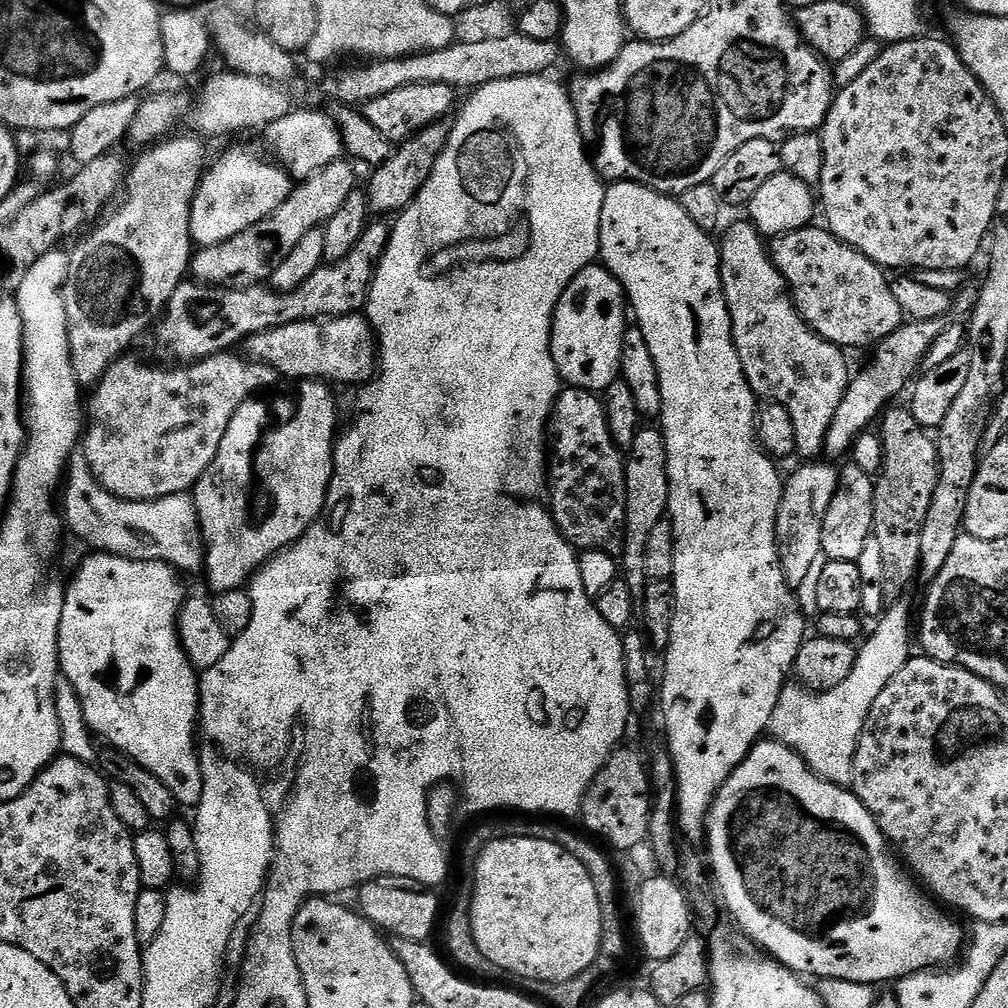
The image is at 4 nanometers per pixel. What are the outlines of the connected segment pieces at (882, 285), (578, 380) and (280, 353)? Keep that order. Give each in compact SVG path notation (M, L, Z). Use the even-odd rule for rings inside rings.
M816 227L799 228L775 237L770 244L772 261L788 283L797 310L818 335L845 350L868 347L871 349L890 334L894 334L894 330L898 330L906 320L902 306L898 306L894 298L889 277L884 277L887 276L885 269L861 252L853 250L850 245L844 244L834 233L829 232L827 227Z
M596 262L588 268L583 268L570 282L570 286L566 286L552 319L552 357L561 381L565 385L587 392L605 392L621 375L620 355L624 329L629 320L630 312L626 307L624 288L620 281L614 278L614 274Z
M367 315L329 316L322 320L303 320L278 326L248 337L242 345L249 361L272 367L285 381L319 380L329 385L363 386L378 371L376 333Z

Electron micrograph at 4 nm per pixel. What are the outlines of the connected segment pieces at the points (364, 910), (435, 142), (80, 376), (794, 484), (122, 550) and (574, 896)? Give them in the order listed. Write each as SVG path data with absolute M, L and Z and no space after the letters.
M379 876L361 884L358 889L358 911L365 920L376 925L381 933L398 940L431 941L436 919L440 916L440 900L427 884L419 884L410 878Z
M444 122L425 124L414 136L408 137L393 151L386 163L379 165L376 172L368 180L366 191L368 193L368 206L373 213L393 212L399 213L411 204L412 199L420 193L420 187L428 181L428 175L432 173L436 159L442 154L442 150L448 141L449 125Z
M196 134L176 135L169 135L147 150L141 151L144 153L137 158L136 164L134 160L128 173L128 197L125 198L124 205L117 212L109 211L87 233L89 236L81 244L76 249L71 249L69 276L64 284L63 297L66 302L72 365L76 382L81 389L88 390L100 383L111 364L119 356L125 355L131 349L128 347L148 327L148 331L153 327L154 321L168 307L174 290L178 290L178 286L184 283L189 275L194 255L190 214L196 188L206 171L203 144L205 141Z
M801 463L801 468L789 480L787 477L782 484L782 495L776 515L776 543L780 546L780 564L784 567L784 577L793 590L799 589L799 584L808 575L808 579L813 575L821 559L822 522L826 518L830 498L834 498L840 481L839 471L831 463L820 463Z
M81 472L73 476L71 473L66 480L68 500L77 504L76 516L69 520L67 517L66 524L82 539L89 540L93 549L131 560L160 560L181 573L196 572L199 568L201 571L205 567L206 549L200 534L196 501L191 495L167 496L161 500L119 500L95 478L83 484L85 473Z
M505 836L498 840L489 840L488 845L476 857L474 867L476 867L476 881L472 884L472 900L470 899L474 942L478 942L478 950L492 963L493 969L500 971L501 968L504 972L525 976L526 979L532 980L531 982L557 984L589 971L593 967L592 963L596 959L598 961L601 959L604 942L604 907L598 902L598 890L594 890L594 882L590 878L586 866L582 866L582 862L578 862L578 858L574 858L574 854L570 854L565 848L549 840Z

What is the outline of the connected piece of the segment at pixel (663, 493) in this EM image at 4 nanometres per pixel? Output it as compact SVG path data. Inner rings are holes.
M641 427L634 438L634 446L627 449L626 463L626 522L624 523L624 550L622 553L622 578L630 586L637 602L643 601L649 586L646 574L646 545L654 526L668 516L670 478L663 431L659 427Z

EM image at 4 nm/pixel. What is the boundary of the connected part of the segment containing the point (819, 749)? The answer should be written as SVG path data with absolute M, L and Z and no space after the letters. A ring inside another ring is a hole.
M893 603L879 617L880 629L859 645L854 670L850 670L850 678L846 678L842 686L834 686L829 692L813 692L799 683L788 682L778 698L778 706L774 706L771 735L787 748L794 749L817 776L831 784L851 785L854 754L870 706L874 706L878 694L886 690L890 678L909 662L908 651L912 644L914 648L914 608L912 612L911 606L904 603Z

